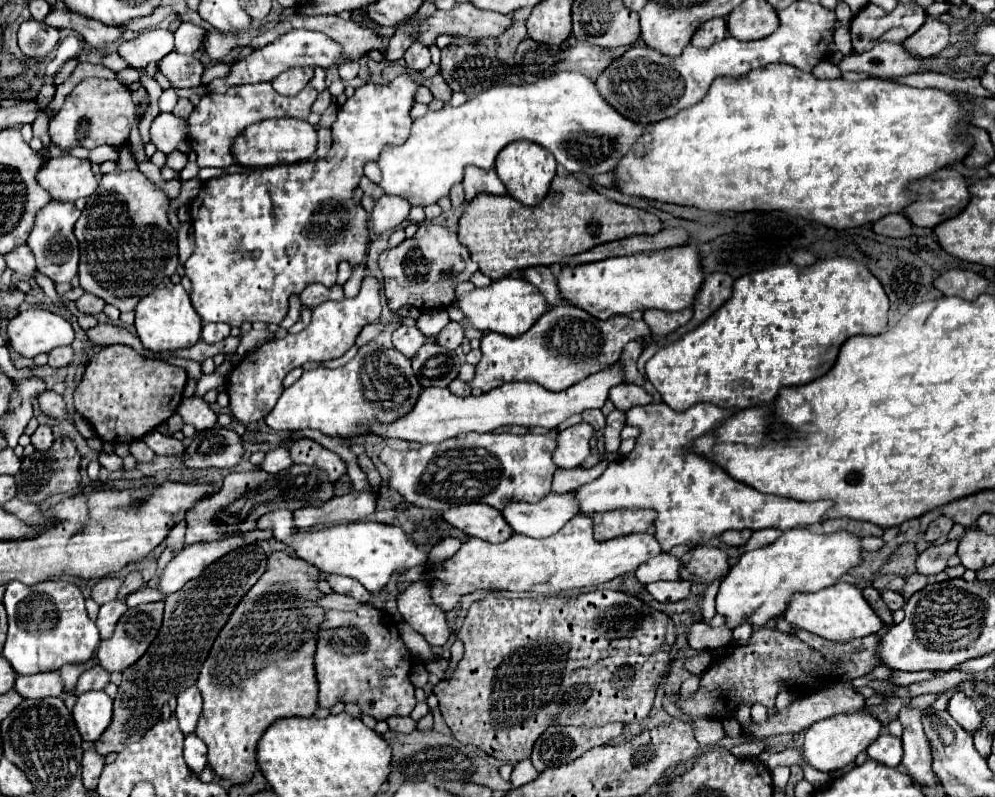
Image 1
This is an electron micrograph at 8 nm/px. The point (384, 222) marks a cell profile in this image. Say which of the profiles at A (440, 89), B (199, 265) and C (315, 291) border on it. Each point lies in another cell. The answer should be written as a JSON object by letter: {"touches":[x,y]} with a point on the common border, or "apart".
{"A":"apart","B":{"touches":[369,226]},"C":"apart"}

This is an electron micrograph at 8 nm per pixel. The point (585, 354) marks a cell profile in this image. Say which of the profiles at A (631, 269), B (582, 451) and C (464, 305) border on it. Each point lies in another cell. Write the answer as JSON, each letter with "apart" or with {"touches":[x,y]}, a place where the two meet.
{"A":{"touches":[594,315]},"B":"apart","C":{"touches":[519,334]}}

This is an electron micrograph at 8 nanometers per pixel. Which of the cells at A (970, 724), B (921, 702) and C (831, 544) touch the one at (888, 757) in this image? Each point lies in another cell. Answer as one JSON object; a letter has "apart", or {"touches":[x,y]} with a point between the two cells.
{"A":"apart","B":"apart","C":"apart"}

